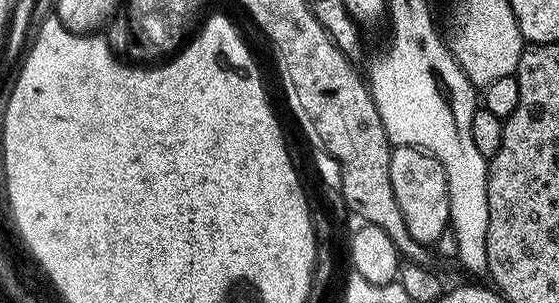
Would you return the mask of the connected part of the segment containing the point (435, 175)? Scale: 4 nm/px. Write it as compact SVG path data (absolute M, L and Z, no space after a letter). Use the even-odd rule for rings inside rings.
M399 145L392 148L389 175L395 202L401 207L411 238L420 243L432 243L443 232L446 234L450 222L450 201L445 171L439 160L418 147Z

